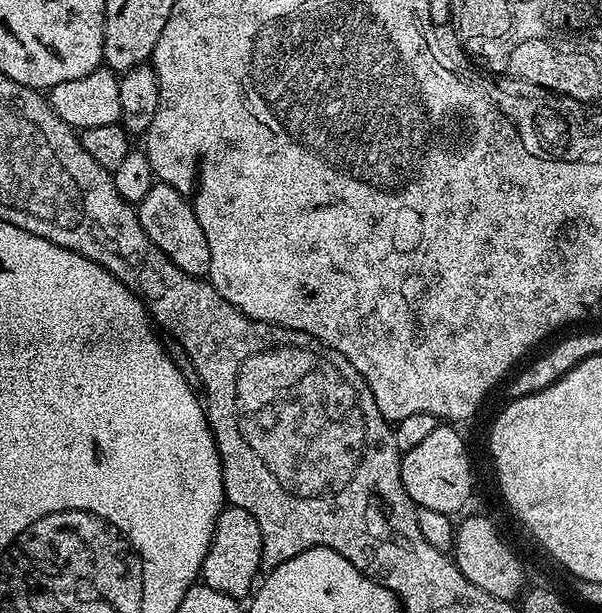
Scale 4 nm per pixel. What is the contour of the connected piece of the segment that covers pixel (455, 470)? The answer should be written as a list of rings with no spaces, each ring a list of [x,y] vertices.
[[[438,426],[430,430],[430,434],[414,450],[403,453],[400,458],[402,470],[402,486],[406,486],[406,494],[416,505],[417,509],[438,510],[456,514],[456,511],[472,496],[472,460],[468,457],[468,448],[464,440],[455,432],[455,427]]]

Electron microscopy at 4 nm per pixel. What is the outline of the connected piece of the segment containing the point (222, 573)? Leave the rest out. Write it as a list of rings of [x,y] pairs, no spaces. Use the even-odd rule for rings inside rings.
[[[228,504],[218,514],[212,541],[200,567],[199,579],[206,586],[227,596],[247,597],[253,591],[262,572],[261,554],[262,530],[258,530],[258,522],[254,522],[254,514],[250,514],[250,510],[242,510],[242,506]]]

